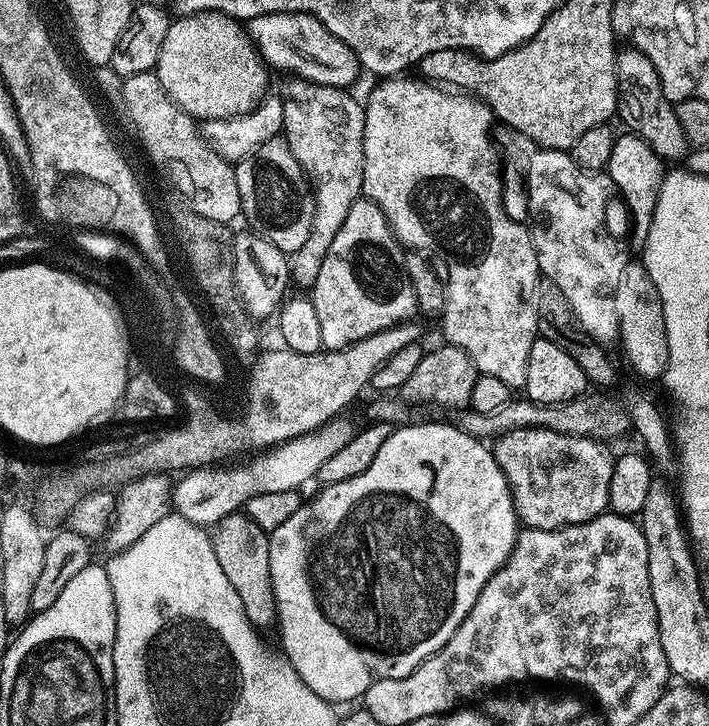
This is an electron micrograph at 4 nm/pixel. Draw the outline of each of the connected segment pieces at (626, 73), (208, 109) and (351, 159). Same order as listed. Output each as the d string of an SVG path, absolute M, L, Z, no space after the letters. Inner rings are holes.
M628 46L617 51L616 54L616 94L617 94L617 113L619 119L629 127L631 133L643 138L648 145L654 150L657 156L663 161L678 160L689 155L690 145L680 126L680 121L674 110L675 105L665 98L664 91L661 86L661 78L657 73L657 68L654 62L650 62L650 58L646 58L646 54L639 52L639 49L634 46Z
M195 12L193 16L173 19L169 23L166 42L162 44L162 54L158 54L154 71L168 97L183 112L187 112L189 116L200 122L246 114L255 108L269 91L269 69L252 45L252 39L249 38L245 25L224 15L223 12Z
M288 78L282 91L284 131L288 148L304 169L314 189L316 212L312 216L310 238L291 257L294 276L311 281L320 268L320 259L330 250L334 234L346 222L350 206L361 199L364 190L364 104L344 88Z

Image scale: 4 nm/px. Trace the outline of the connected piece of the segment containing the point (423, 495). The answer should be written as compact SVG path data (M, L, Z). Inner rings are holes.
M455 423L448 424L408 424L405 428L397 427L386 438L382 450L358 478L346 478L346 482L338 482L321 487L320 493L313 500L305 499L282 526L275 528L269 535L270 546L270 582L274 586L276 599L276 617L278 629L282 632L286 660L292 669L318 694L318 698L329 702L336 700L356 700L363 697L364 692L376 680L386 678L402 678L410 674L418 665L441 648L458 630L458 626L470 614L478 594L486 586L493 574L503 567L516 545L518 535L518 517L516 507L512 503L512 491L508 488L508 480L502 474L498 462L492 457L491 447L485 441L476 440L466 434Z

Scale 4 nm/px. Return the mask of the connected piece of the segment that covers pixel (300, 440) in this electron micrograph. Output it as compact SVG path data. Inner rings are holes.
M326 428L302 436L273 447L261 453L252 464L240 468L222 468L210 466L191 469L185 473L180 482L173 485L171 507L173 511L188 522L203 528L215 526L222 518L232 512L239 511L247 505L250 498L258 494L282 493L285 490L298 490L301 485L319 473L320 468L331 454L337 440L331 437Z

